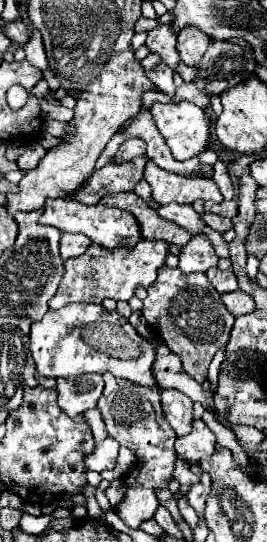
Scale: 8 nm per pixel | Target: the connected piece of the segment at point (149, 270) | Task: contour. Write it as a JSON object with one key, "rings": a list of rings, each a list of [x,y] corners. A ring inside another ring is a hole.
{"rings":[[[140,239],[140,243],[132,251],[124,251],[124,247],[118,247],[116,251],[108,251],[106,247],[88,247],[80,259],[68,259],[64,261],[64,275],[58,285],[58,293],[50,299],[50,309],[60,309],[68,303],[96,303],[100,305],[104,299],[114,301],[128,301],[134,297],[136,287],[148,287],[152,281],[156,281],[158,269],[164,265],[168,255],[168,245],[160,241],[148,241]]]}

